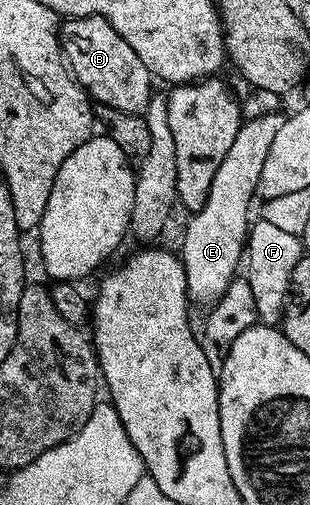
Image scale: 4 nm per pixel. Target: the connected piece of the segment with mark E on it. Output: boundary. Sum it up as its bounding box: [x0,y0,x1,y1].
[178,112,286,307]

